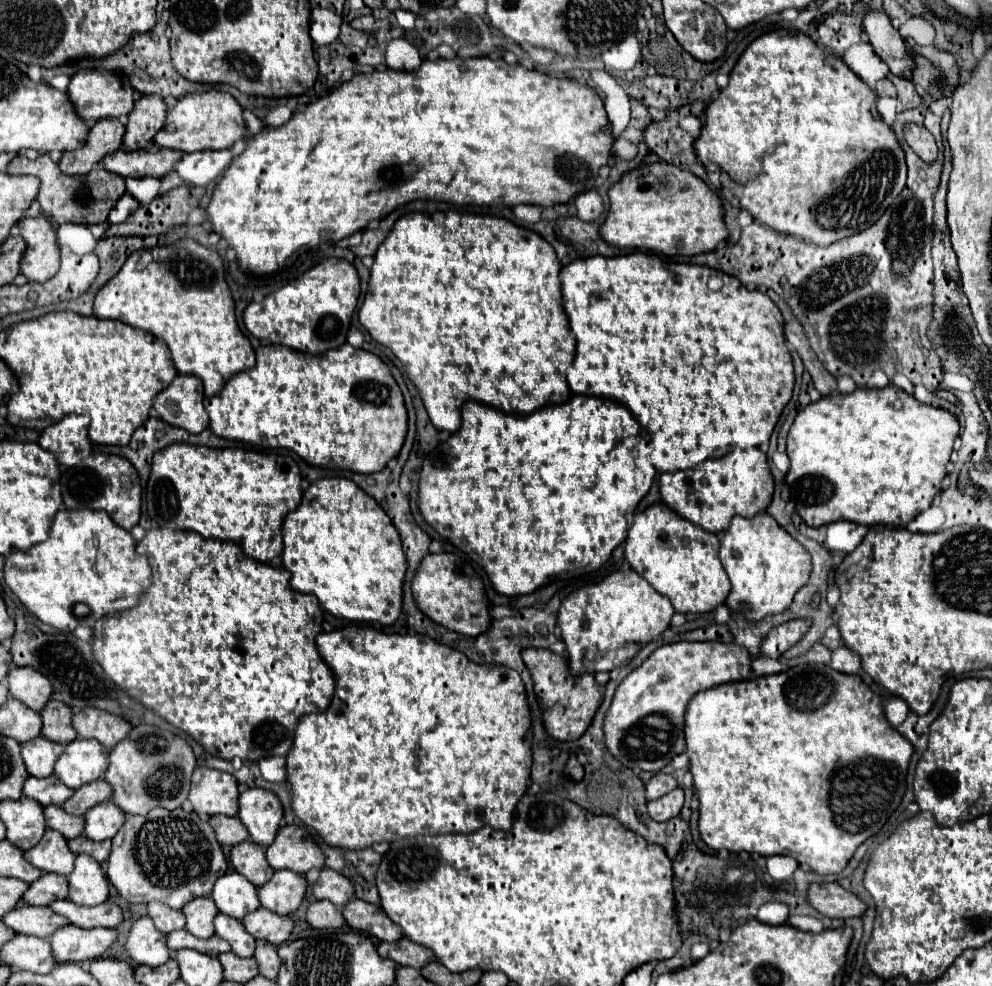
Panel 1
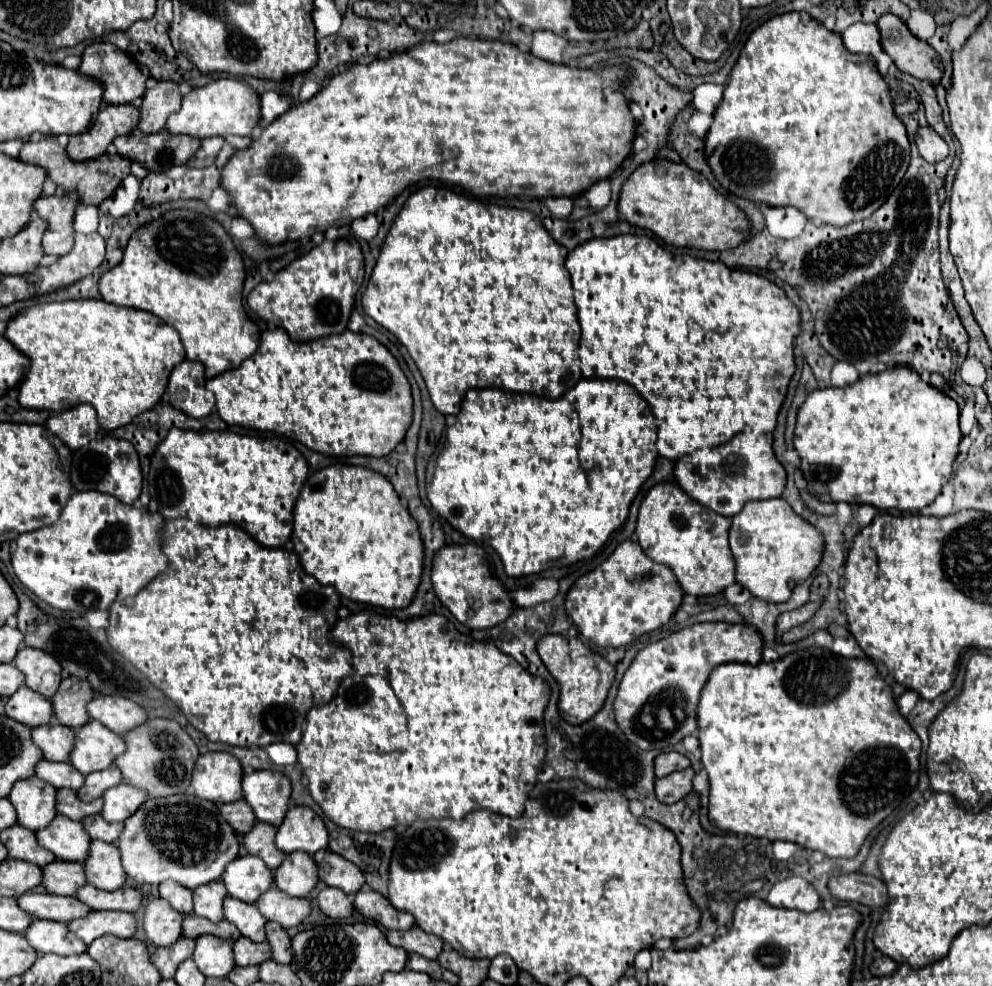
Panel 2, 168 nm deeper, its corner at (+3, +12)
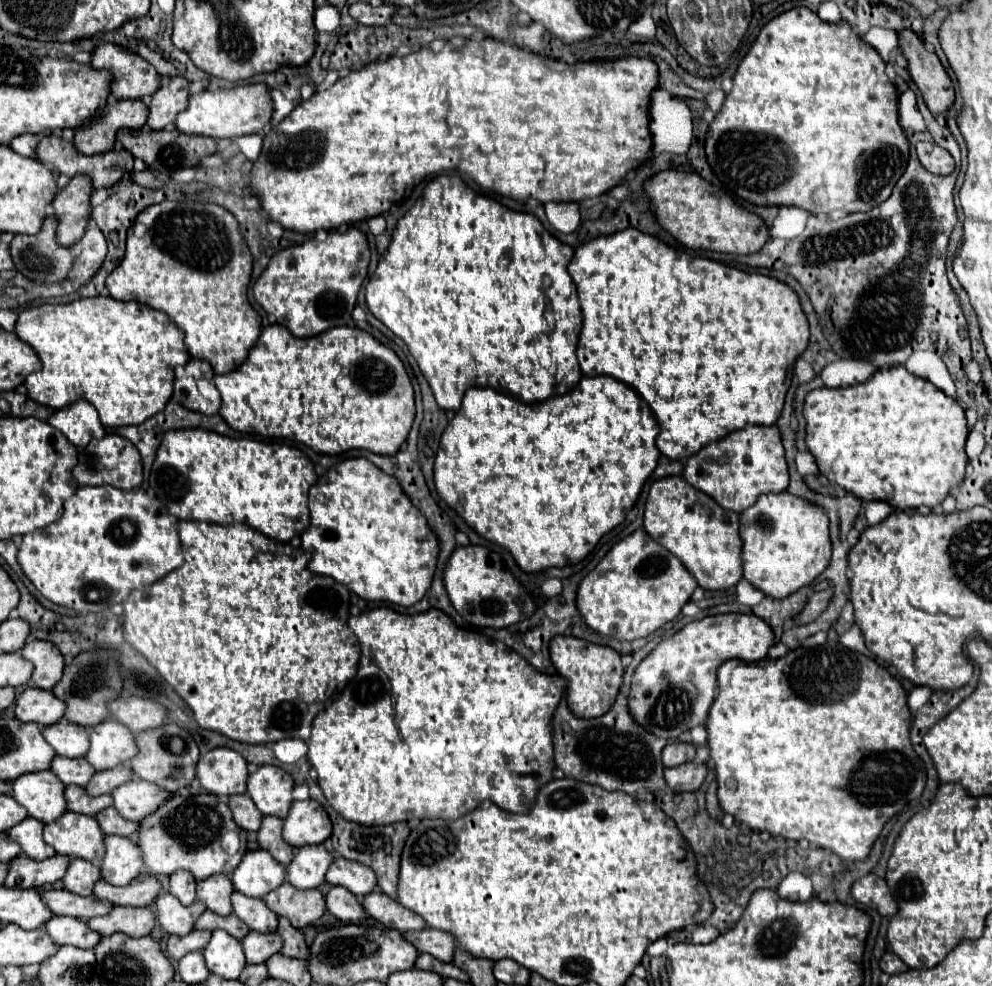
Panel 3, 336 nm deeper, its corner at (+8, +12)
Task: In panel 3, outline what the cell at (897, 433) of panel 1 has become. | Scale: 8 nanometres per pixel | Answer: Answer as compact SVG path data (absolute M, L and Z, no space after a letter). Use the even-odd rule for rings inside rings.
M905 366L877 370L857 386L813 390L805 396L803 416L807 422L805 446L813 454L819 472L859 500L885 500L895 508L935 508L949 494L949 488L965 476L965 440L969 434L965 410L957 400L945 396L931 382L913 376Z

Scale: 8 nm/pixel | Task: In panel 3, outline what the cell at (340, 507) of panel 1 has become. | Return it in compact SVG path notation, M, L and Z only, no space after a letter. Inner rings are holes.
M349 458L349 460L337 462L317 480L315 488L309 490L309 512L311 512L311 522L309 522L309 528L305 528L305 534L301 534L301 548L311 554L309 570L313 574L331 576L333 580L347 586L351 592L355 592L359 598L363 598L367 602L391 602L391 604L399 604L399 606L413 606L417 600L423 598L425 590L431 586L431 578L433 578L433 570L435 570L435 562L437 562L437 538L429 530L429 524L425 522L425 516L409 502L409 498L405 496L405 492L401 490L399 482L395 478L381 472L367 458Z

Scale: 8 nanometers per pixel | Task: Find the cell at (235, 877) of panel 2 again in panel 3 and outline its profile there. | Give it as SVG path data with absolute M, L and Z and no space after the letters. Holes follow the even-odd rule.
M265 850L247 852L231 874L233 888L251 898L263 898L267 892L281 886L283 880L285 866L275 862Z

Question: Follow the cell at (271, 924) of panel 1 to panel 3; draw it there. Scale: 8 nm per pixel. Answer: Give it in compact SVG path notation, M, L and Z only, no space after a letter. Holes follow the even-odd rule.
M287 882L271 890L263 902L277 916L289 918L295 928L303 928L319 920L325 912L325 896L319 890L297 890Z

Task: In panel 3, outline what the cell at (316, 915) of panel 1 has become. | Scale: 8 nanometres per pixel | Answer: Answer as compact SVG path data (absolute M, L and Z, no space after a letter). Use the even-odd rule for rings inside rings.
M333 886L325 894L327 910L341 922L357 922L365 918L365 910L361 910L359 900L343 886Z

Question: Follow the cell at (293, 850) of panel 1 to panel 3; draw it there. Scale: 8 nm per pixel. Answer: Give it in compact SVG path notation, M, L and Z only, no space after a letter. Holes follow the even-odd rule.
M315 800L293 802L283 824L283 840L293 848L317 846L331 836L331 830L331 820L321 804Z

